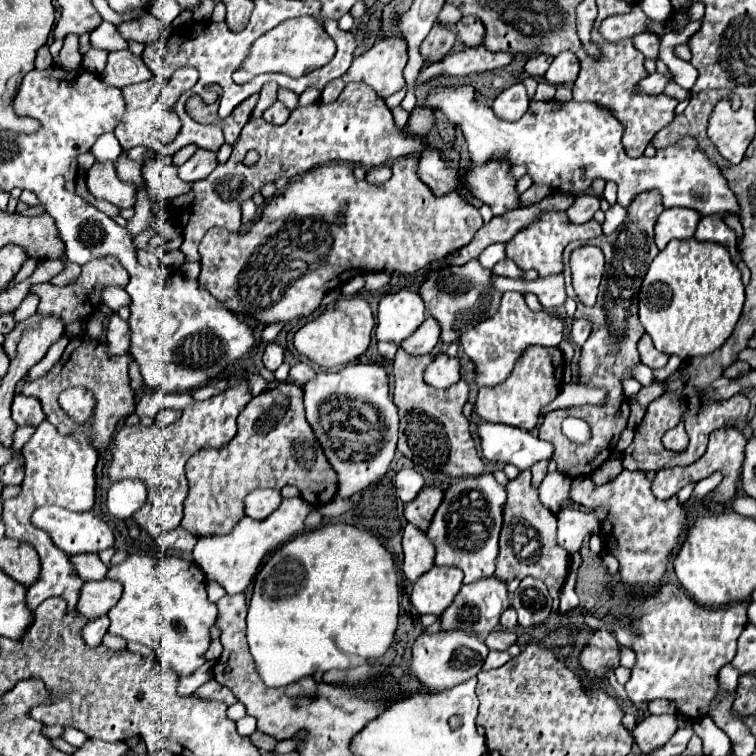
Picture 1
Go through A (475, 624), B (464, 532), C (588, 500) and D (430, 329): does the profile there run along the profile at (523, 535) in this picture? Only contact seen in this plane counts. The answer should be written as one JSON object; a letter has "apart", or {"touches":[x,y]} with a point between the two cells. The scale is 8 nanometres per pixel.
{"A":{"touches":[499,579]},"B":{"touches":[500,530]},"C":"apart","D":"apart"}

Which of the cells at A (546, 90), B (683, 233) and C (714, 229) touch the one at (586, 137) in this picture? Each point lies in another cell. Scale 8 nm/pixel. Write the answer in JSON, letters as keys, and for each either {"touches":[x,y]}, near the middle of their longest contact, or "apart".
{"A":{"touches":[543,100]},"B":{"touches":[685,207]},"C":{"touches":[713,213]}}

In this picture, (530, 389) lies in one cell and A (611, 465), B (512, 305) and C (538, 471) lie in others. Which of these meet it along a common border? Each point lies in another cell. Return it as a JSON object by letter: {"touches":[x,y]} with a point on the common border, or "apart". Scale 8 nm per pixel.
{"A":"apart","B":{"touches":[515,364]},"C":"apart"}

